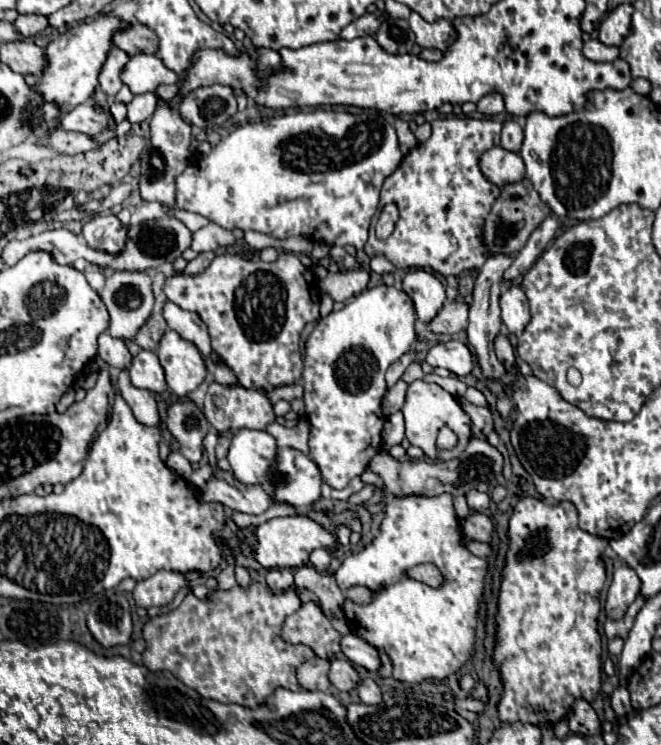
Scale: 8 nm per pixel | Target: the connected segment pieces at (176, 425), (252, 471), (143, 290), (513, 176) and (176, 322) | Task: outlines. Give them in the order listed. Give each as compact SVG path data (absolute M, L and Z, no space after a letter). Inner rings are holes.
M177 401L167 409L167 429L173 439L179 443L179 451L191 461L197 463L203 457L203 439L211 431L211 425L203 409L191 401Z
M241 429L231 439L227 459L241 483L275 483L279 479L271 469L275 453L275 439L267 431Z
M125 271L109 273L103 287L103 303L111 315L107 333L117 339L133 339L137 329L145 323L145 319L153 311L151 277L147 273L125 273Z
M499 145L487 149L481 155L479 167L481 167L483 175L499 187L513 183L513 181L521 181L521 177L525 177L525 165L521 161L521 155L507 151Z
M165 303L165 309L163 309L163 317L169 325L169 329L177 331L185 341L191 341L199 353L203 355L203 359L207 363L209 361L209 355L211 355L211 343L209 343L209 335L207 335L207 327L205 323L201 321L201 317L197 317L197 313L191 313L191 311L185 311L181 307L177 307L175 303Z

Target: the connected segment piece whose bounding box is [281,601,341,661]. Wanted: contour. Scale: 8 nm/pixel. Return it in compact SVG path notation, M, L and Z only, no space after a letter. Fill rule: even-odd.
M303 603L297 613L289 615L281 629L281 639L291 645L307 645L321 659L335 659L341 655L341 635L331 627L317 603Z

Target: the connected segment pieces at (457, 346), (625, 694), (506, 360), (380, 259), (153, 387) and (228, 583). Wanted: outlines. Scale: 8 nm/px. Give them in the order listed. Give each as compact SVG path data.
M447 341L447 343L437 343L429 349L425 361L431 367L445 367L457 377L469 375L473 369L473 357L471 351L465 343L461 341Z
M617 687L611 695L611 707L613 711L623 717L623 715L631 715L633 707L631 707L631 699L629 699L629 691L625 687Z
M499 333L499 335L495 337L495 353L497 353L499 361L501 361L509 371L515 369L515 353L513 353L513 347L511 347L509 339L507 339L503 333Z
M375 255L371 259L371 271L375 271L375 273L393 273L395 265L385 255Z
M141 349L135 357L133 363L129 367L131 373L131 383L139 389L147 389L153 393L161 393L165 391L165 375L163 375L163 367L159 365L159 359L153 351L145 351Z
M225 565L225 567L221 569L221 573L217 575L217 583L219 583L221 589L231 589L233 585L237 585L235 575L233 575L233 565Z

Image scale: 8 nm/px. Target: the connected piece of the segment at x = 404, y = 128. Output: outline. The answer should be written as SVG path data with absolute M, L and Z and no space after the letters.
M399 117L399 119L395 121L395 131L397 131L397 137L399 137L399 147L401 147L401 151L403 151L403 153L409 153L409 151L417 145L417 139L415 139L415 135L411 133L409 123Z

